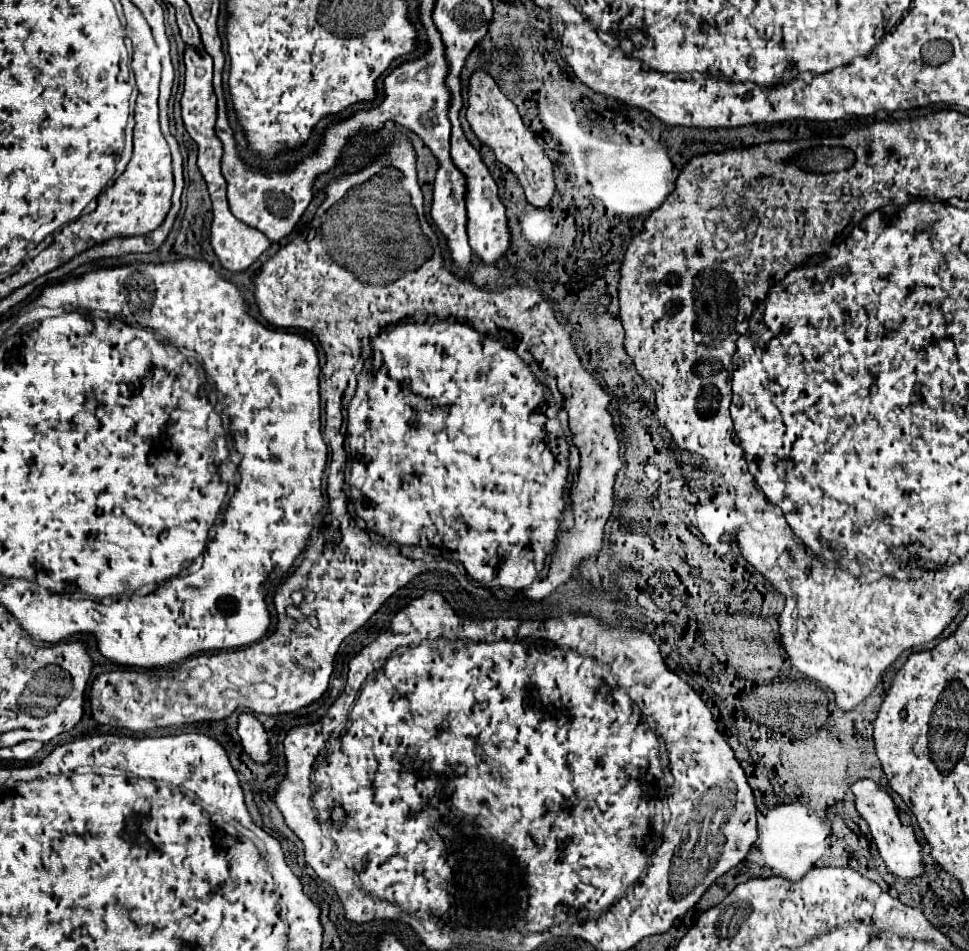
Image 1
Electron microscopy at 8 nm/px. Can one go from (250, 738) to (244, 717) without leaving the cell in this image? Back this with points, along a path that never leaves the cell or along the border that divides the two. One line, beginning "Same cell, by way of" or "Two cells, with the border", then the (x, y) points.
Same cell, by way of (244, 733)

